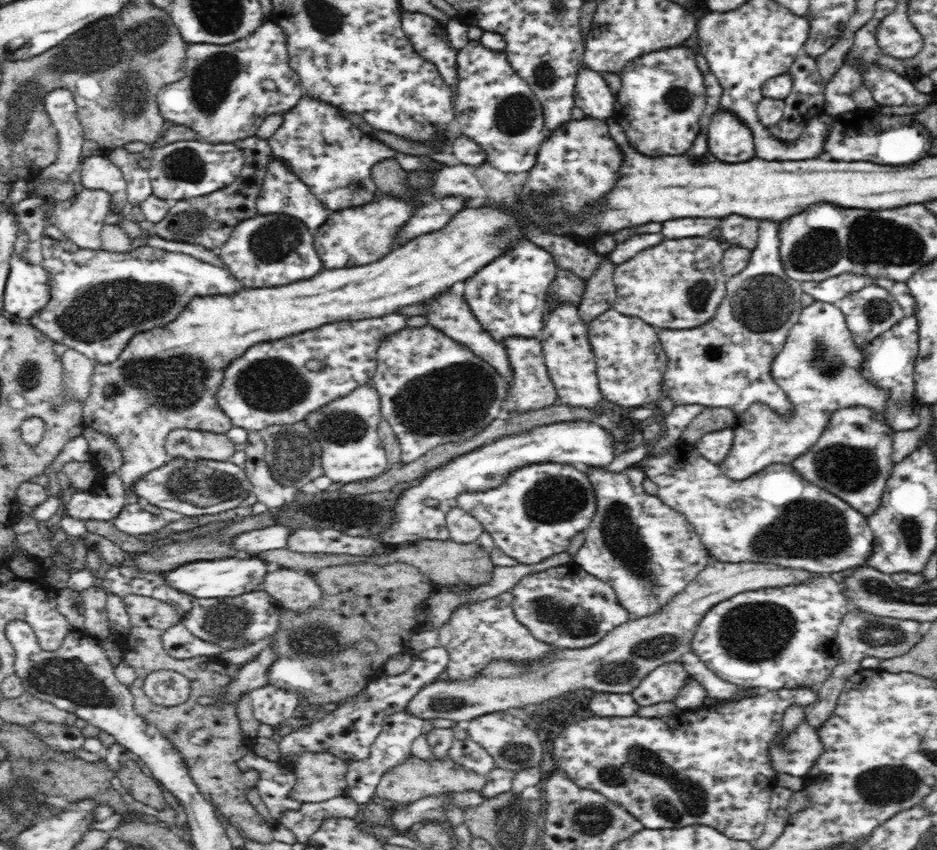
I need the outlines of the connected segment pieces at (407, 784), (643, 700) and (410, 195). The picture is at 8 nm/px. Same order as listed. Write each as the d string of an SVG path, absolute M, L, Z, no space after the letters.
M448 755L443 760L432 759L431 761L420 760L410 756L404 764L392 768L382 775L378 784L376 800L385 802L389 800L391 809L407 805L424 797L438 797L446 793L478 792L484 788L487 782L487 775L476 774L452 761Z
M664 662L648 672L630 695L640 706L650 706L658 702L669 702L678 694L678 689L690 676L681 662Z
M397 157L376 164L372 170L374 182L379 194L390 195L410 203L414 211L424 206L425 202L419 198L417 190L407 181L407 173Z

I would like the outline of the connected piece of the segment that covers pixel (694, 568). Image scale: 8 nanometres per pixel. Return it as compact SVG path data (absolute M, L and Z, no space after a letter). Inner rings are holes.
M637 463L620 472L585 465L577 467L586 474L592 485L596 497L596 513L590 527L584 531L586 541L578 553L574 554L573 562L612 587L618 602L630 612L632 618L654 614L706 568L710 561L707 548L696 535L692 524L680 512L668 507L657 495L644 491L643 481L647 474L641 464Z

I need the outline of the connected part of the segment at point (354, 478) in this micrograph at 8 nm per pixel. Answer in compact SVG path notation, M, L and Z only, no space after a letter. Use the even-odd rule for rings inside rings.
M366 382L362 386L356 386L350 394L340 396L328 404L310 412L304 418L308 428L314 430L313 438L318 442L321 448L320 468L324 475L331 478L334 485L350 484L350 482L363 482L372 480L374 476L384 474L384 471L390 467L386 458L383 446L379 439L378 425L381 421L381 398L379 392L371 382Z

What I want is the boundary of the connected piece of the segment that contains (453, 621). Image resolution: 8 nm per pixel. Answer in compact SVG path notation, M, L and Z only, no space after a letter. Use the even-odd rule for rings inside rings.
M508 591L491 599L466 603L457 608L450 620L439 628L438 637L440 647L449 653L446 674L449 678L458 680L474 678L490 660L496 660L496 658L528 662L558 650L536 640L528 628L516 619L513 611L513 594Z

